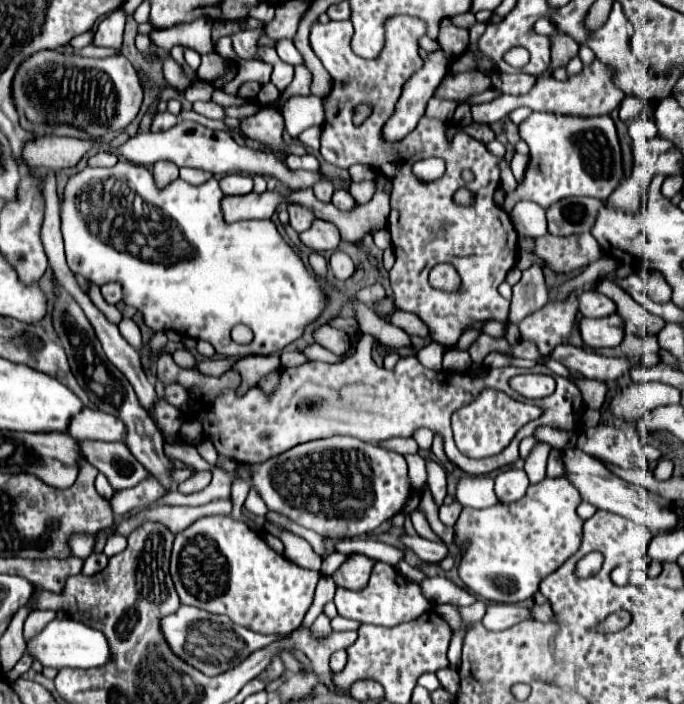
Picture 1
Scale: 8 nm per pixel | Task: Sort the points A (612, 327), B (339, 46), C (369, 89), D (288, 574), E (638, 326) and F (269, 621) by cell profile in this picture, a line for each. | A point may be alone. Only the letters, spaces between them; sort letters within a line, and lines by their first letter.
A
B C
D F
E

